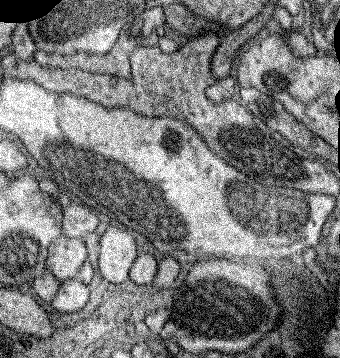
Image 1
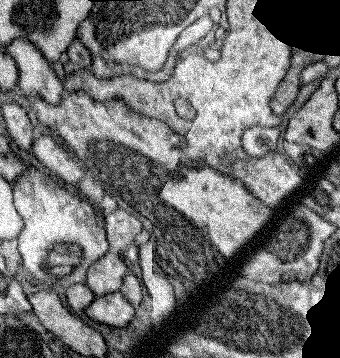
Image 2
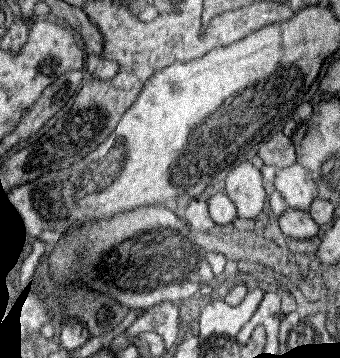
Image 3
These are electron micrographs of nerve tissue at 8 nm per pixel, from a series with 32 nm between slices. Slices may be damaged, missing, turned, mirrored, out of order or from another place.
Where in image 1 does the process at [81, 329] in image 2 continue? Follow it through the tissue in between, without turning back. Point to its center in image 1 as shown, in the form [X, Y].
[13, 309]

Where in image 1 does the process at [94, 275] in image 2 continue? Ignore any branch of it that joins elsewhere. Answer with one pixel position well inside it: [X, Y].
[64, 256]

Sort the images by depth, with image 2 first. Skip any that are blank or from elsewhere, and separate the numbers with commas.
2, 3, 1

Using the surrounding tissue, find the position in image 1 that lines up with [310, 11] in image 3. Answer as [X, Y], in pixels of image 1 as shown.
[24, 89]

